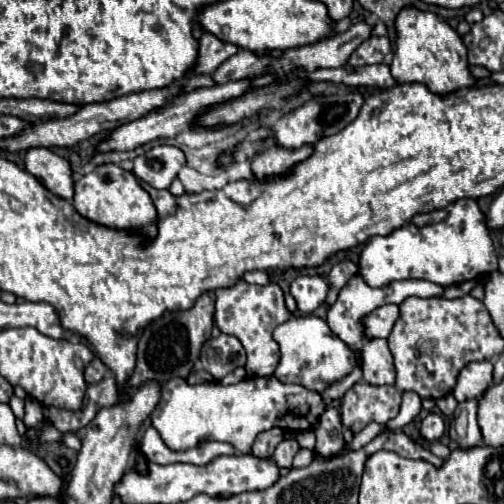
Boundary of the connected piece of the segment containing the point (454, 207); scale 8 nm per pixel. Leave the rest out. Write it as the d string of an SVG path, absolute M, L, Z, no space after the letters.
M457 200L451 204L449 208L449 216L443 222L437 224L429 224L429 226L415 226L415 224L405 224L403 228L395 230L389 236L375 236L367 242L367 246L361 252L361 260L359 260L359 274L365 278L367 284L381 288L383 284L389 284L393 280L407 280L407 278L421 278L421 280L429 280L435 284L443 284L443 286L451 286L451 284L461 284L463 280L473 280L477 276L489 274L493 272L493 260L497 264L497 256L495 254L495 246L487 228L487 218L481 212L477 200Z

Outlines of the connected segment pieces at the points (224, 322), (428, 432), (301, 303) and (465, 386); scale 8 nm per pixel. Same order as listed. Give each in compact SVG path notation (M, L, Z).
M237 282L233 288L221 288L215 292L215 324L223 334L237 336L247 352L247 372L249 376L271 376L279 364L279 344L273 340L275 326L291 318L283 302L283 290L273 282L267 286L255 286L247 282Z
M429 412L427 418L421 422L421 436L431 440L431 442L437 442L445 432L445 422L439 414L435 412Z
M299 276L291 282L291 294L303 314L317 310L327 298L327 282L321 276Z
M489 360L471 362L461 370L457 386L453 388L453 396L457 402L479 398L489 388L491 380L493 380L493 364Z

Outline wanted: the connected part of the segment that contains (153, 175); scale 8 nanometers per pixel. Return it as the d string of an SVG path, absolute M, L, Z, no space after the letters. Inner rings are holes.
M157 146L133 160L133 174L153 188L169 188L179 168L185 166L185 154L175 146Z

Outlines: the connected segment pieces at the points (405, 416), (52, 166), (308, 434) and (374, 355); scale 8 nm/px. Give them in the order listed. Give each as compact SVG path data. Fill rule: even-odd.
M403 392L403 402L401 402L401 410L399 414L387 422L389 430L397 430L403 428L405 424L409 424L417 414L421 412L421 398L415 392Z
M29 148L25 156L27 170L53 194L71 200L73 198L73 178L69 162L49 148Z
M305 430L297 432L297 434L298 435L295 435L295 438L297 438L300 448L306 448L313 451L316 442L314 432L312 430Z
M383 338L367 340L367 344L361 348L361 372L367 384L395 384L393 356Z

